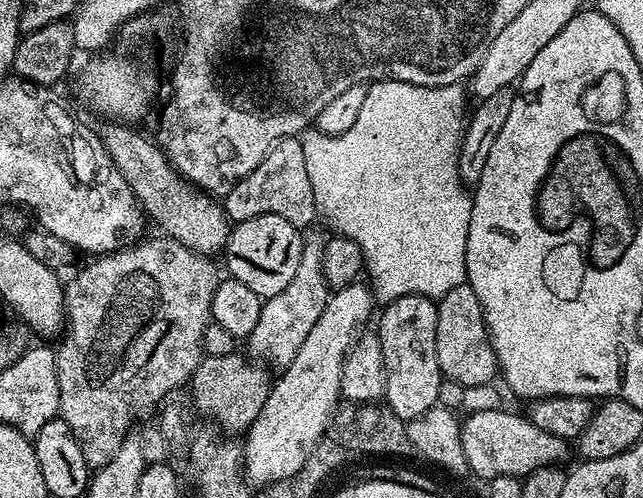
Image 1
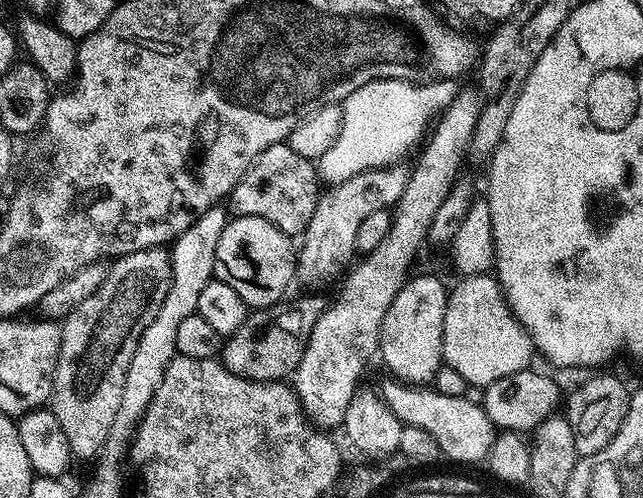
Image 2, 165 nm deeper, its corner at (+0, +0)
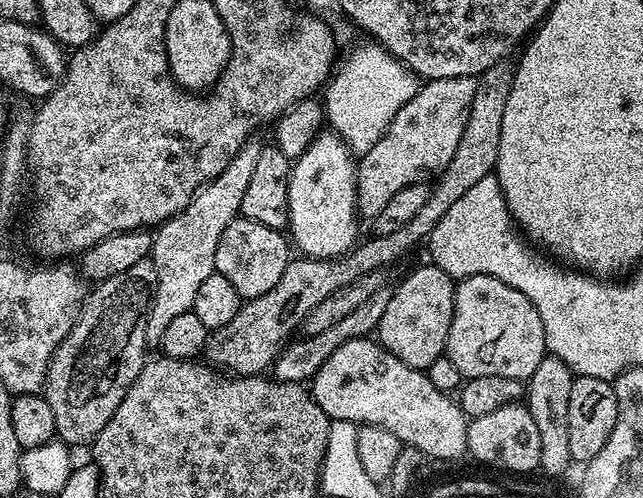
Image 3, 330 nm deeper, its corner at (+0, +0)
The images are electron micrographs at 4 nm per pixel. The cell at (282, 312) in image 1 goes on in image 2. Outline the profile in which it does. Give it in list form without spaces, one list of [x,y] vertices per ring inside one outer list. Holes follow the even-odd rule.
[[[400,166],[372,168],[321,191],[318,206],[314,206],[314,218],[310,218],[298,244],[295,279],[308,287],[305,289],[320,290],[323,284],[336,279],[339,281],[349,271],[352,256],[357,255],[354,237],[358,235],[358,226],[365,220],[366,214],[383,208],[391,209],[398,198],[402,198],[409,175],[402,169]]]

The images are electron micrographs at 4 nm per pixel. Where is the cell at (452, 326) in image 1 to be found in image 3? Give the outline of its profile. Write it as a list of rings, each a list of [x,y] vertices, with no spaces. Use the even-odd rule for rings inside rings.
[[[492,276],[466,277],[456,284],[446,354],[469,380],[497,376],[527,382],[546,355],[542,318],[530,298],[514,286]]]

